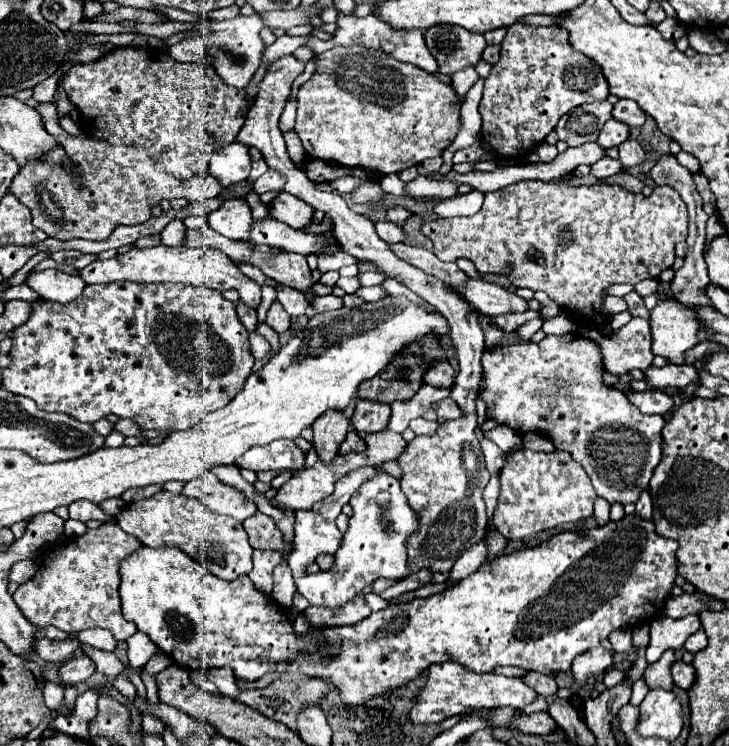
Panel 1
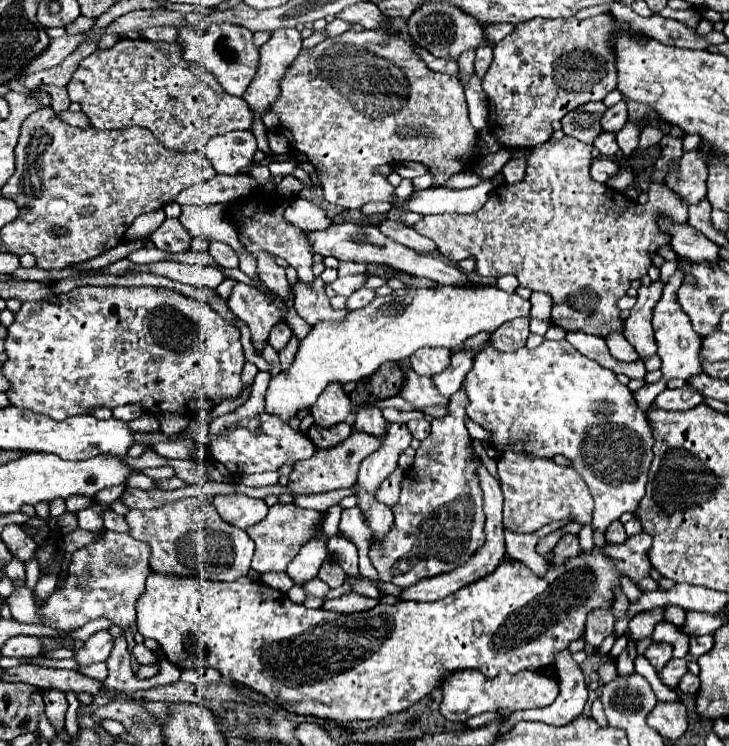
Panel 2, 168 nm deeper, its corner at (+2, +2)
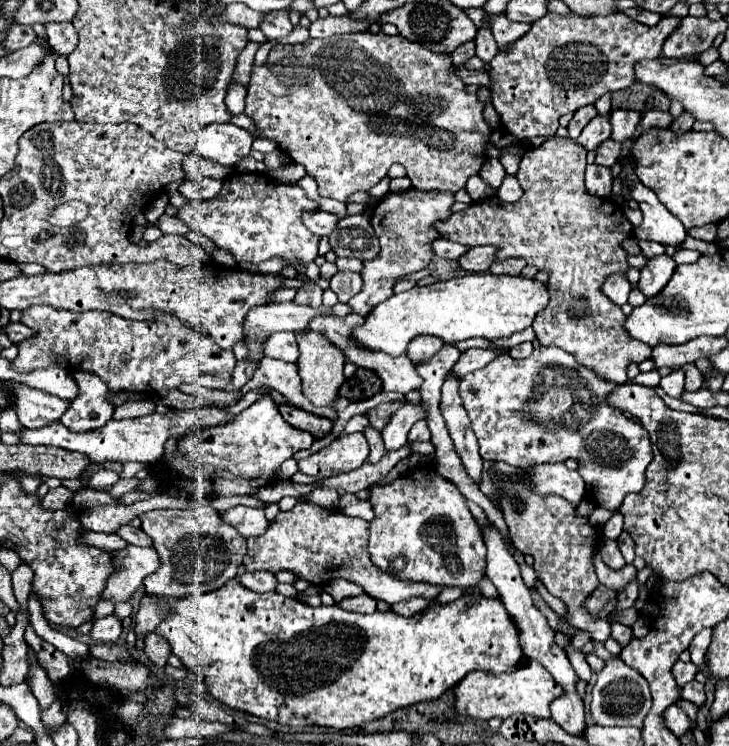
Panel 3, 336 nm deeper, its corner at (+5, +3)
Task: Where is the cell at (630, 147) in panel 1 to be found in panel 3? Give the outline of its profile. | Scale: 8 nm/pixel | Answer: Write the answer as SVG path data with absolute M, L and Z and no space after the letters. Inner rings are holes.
M613 109L609 115L611 121L611 139L617 143L627 143L635 137L635 129L639 125L641 113L639 111L627 111L627 109Z

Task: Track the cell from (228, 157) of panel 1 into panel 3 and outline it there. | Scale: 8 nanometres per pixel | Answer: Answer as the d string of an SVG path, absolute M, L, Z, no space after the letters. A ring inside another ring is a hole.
M211 123L199 131L195 151L225 167L233 167L237 161L249 155L251 143L251 133L237 125Z

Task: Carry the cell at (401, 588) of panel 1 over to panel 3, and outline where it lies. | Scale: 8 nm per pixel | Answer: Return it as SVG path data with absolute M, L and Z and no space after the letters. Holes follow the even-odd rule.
M345 579L329 581L329 583L323 587L323 591L329 593L329 595L335 599L335 603L339 603L339 601L343 601L343 599L347 599L347 597L357 597L357 595L363 593L363 589L359 589L355 583L349 583L349 581L345 581Z

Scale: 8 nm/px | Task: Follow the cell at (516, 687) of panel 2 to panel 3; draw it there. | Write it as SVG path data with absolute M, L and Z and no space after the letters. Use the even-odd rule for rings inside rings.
M527 661L525 665L519 665L499 675L493 675L487 671L469 673L455 687L455 709L459 715L467 715L473 719L485 719L485 721L491 717L507 719L517 713L547 719L551 717L549 705L561 695L563 695L563 689L551 677L551 673L545 667L541 667L537 661Z

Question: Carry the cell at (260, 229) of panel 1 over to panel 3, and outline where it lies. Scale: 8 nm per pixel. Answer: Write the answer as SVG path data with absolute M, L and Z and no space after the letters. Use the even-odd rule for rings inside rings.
M367 213L345 217L337 223L335 231L329 235L331 249L339 257L357 257L361 261L373 259L379 253L377 235L369 223ZM341 235L341 241L339 241Z

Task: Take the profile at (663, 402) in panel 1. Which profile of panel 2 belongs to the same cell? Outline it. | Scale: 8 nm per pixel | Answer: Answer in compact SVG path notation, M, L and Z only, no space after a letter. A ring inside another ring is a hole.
M686 384L684 388L678 388L678 390L666 388L652 402L650 410L656 410L656 408L664 408L664 410L690 410L692 406L698 406L702 400L704 400L704 396L698 390L694 390L692 386Z

